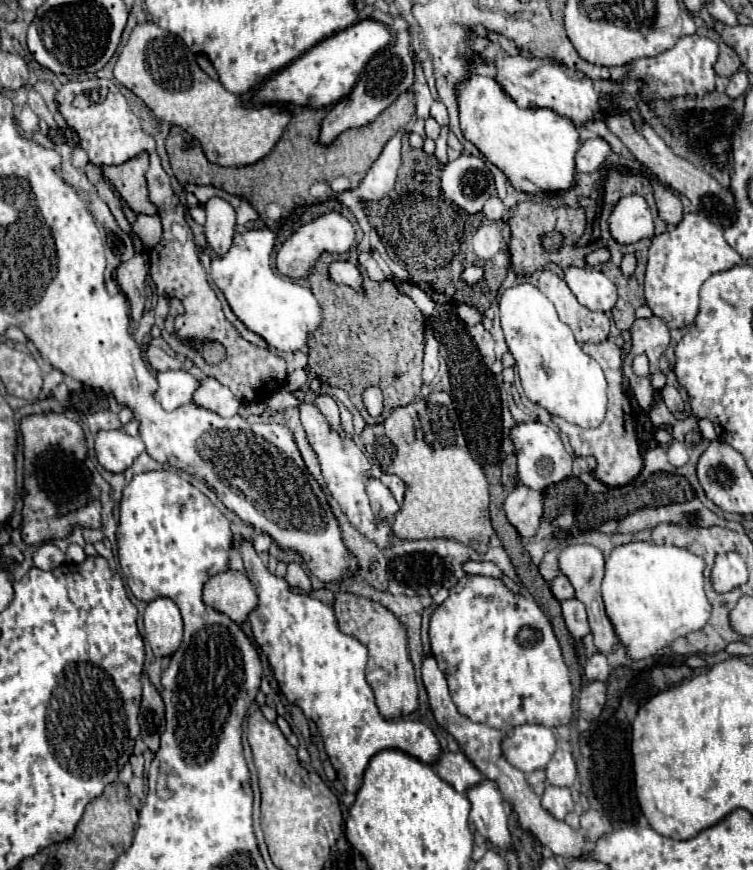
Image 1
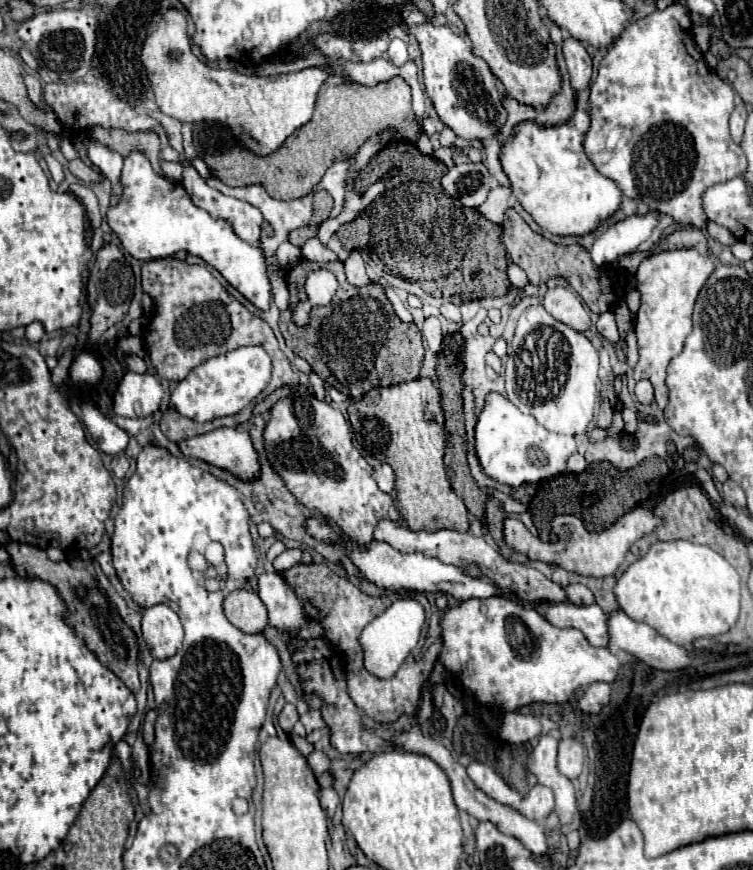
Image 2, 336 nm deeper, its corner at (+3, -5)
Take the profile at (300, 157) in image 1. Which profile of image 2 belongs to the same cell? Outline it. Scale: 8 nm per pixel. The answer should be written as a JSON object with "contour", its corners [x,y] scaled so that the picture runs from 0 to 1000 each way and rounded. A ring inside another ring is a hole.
{"contour":[[[440,77],[432,78],[432,82],[438,87],[424,103],[418,133],[402,147],[397,147],[397,152],[389,152],[381,159],[381,166],[376,166],[376,170],[365,172],[360,179],[341,179],[323,170],[299,143],[256,143],[256,166],[262,177],[280,193],[280,200],[301,214],[349,211],[355,221],[360,221],[360,225],[368,230],[392,230],[413,221],[413,216],[429,205],[432,195],[445,186],[445,182],[453,184],[471,177],[487,159],[517,145],[530,145],[538,161],[554,163],[559,143],[554,140],[554,133],[546,124],[546,101],[533,87],[503,94],[498,99],[485,99]],[[397,198],[405,198],[402,207],[397,207]]]}

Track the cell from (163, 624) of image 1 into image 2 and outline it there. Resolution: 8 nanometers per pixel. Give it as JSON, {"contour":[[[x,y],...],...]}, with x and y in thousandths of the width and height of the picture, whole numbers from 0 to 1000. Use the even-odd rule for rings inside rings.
{"contour":[[[219,694],[201,697],[190,703],[190,736],[203,756],[219,759],[232,754],[243,738],[243,720],[238,708]]]}

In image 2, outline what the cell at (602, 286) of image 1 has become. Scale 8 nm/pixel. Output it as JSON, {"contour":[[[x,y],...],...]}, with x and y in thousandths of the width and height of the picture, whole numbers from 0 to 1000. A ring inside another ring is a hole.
{"contour":[[[801,359],[801,361],[795,361],[795,368],[793,368],[790,375],[793,375],[795,384],[803,386],[809,393],[822,391],[822,382],[819,382],[819,372],[817,372],[814,359]]]}

